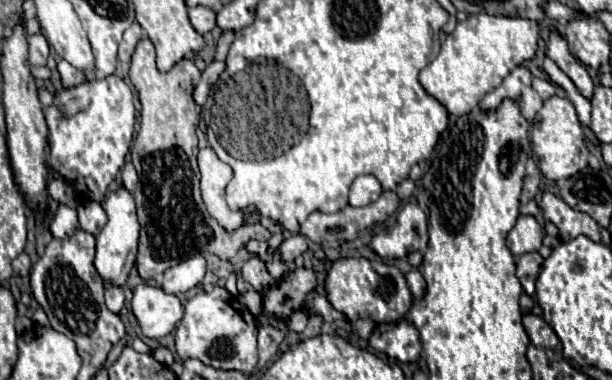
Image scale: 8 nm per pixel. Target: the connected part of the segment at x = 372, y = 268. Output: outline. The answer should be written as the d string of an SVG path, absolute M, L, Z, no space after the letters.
M324 250L314 252L314 258L326 266L326 298L338 310L344 312L350 320L354 318L370 318L378 324L396 322L408 312L412 304L412 292L406 284L404 274L382 260L368 258L338 258L328 260Z

